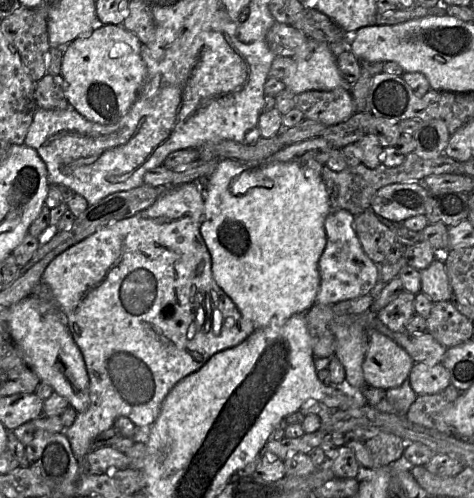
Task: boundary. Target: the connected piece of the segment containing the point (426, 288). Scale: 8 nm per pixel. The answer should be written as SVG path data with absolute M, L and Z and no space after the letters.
M437 257L421 272L421 292L433 303L450 301L453 289L450 285L443 259Z

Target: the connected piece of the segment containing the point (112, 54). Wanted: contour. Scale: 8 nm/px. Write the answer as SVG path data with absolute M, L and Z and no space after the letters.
M101 25L86 38L68 44L62 60L64 94L71 108L88 121L111 125L124 117L136 101L146 79L146 65L141 57L142 44L136 35L119 25Z

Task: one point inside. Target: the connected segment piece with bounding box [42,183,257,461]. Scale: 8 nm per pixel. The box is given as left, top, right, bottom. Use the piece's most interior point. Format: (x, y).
(139, 297)

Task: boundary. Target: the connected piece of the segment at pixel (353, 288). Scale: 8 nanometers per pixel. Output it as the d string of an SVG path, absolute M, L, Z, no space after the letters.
M332 210L325 219L326 244L318 261L320 283L316 304L337 302L370 294L379 281L379 265L364 252L353 228L354 215L347 210Z

